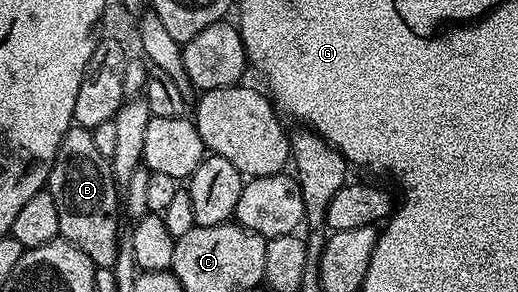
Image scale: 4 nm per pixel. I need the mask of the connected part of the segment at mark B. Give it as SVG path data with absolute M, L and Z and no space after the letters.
M73 126L62 138L46 191L53 196L58 210L59 235L82 250L97 268L113 269L122 235L122 196L112 172L111 159L94 146L94 138L87 127Z

